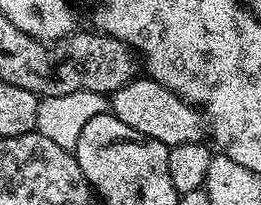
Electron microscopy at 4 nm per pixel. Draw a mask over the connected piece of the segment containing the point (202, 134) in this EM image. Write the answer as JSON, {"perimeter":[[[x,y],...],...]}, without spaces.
{"perimeter":[[[138,78],[115,90],[108,97],[107,108],[119,118],[119,122],[127,122],[131,130],[139,130],[139,134],[170,146],[187,142],[200,144],[207,136],[207,121],[201,109],[188,104],[179,98],[179,94],[151,78]]]}

